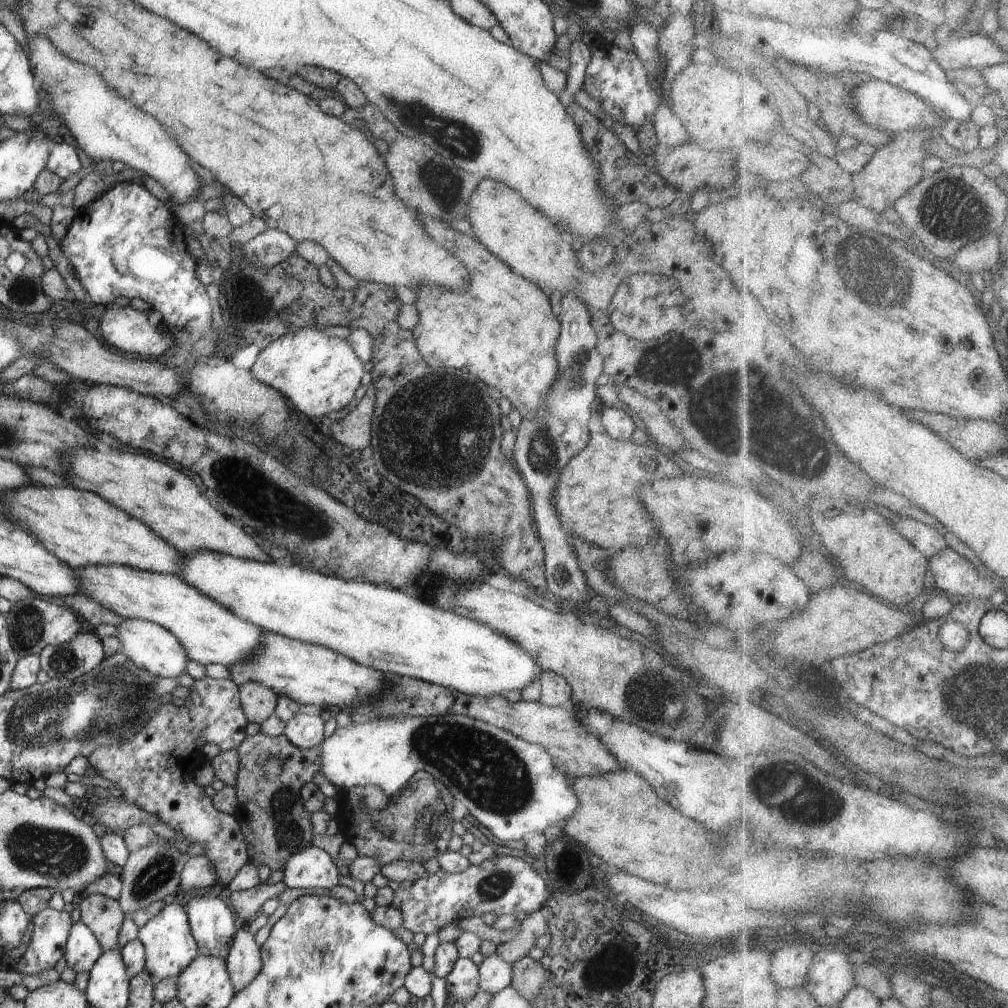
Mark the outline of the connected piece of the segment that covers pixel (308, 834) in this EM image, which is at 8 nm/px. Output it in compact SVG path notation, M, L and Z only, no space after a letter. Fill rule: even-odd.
M264 733L246 735L237 748L239 770L235 784L237 811L235 817L240 823L239 833L245 836L250 862L254 865L266 864L271 871L283 870L286 861L300 850L312 845L314 830L310 821L311 814L304 808L300 790L304 784L312 782L319 771L320 744L308 750L295 747L286 736L270 738ZM270 756L282 760L282 772L278 778L262 776L264 762Z

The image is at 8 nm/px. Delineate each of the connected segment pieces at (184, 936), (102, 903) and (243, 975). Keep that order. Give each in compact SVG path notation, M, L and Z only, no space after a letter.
M170 900L166 901L160 914L139 927L138 939L145 950L145 970L155 981L178 976L199 955L196 939L190 930L187 912L181 905Z
M91 894L83 896L78 908L80 922L94 932L103 952L119 950L118 937L125 919L120 904L107 896Z
M244 925L236 931L234 940L230 944L230 952L226 956L226 968L230 974L230 982L234 992L240 992L248 986L253 978L260 974L261 950Z

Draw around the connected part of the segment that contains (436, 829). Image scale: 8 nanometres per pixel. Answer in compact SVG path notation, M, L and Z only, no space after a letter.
M416 773L398 794L386 794L380 786L352 786L340 794L350 796L350 812L348 819L337 817L339 832L344 835L346 842L352 844L358 856L374 858L380 868L393 860L406 862L426 862L438 858L448 848L452 838L453 800L448 789L432 776L432 773Z

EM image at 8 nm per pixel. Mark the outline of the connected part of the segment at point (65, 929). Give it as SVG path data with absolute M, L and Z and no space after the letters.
M44 908L30 916L32 936L26 946L26 952L18 963L7 965L24 975L39 974L54 968L56 962L65 956L65 944L73 924L71 913L52 908Z

